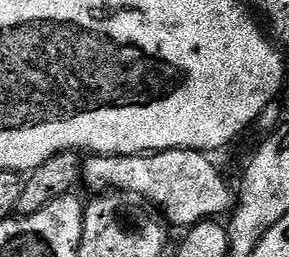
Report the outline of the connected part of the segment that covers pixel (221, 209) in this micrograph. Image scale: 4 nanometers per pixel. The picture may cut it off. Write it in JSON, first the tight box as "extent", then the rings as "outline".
{"extent":[82,148,234,229],"outline":[[[183,148],[142,156],[92,154],[87,158],[89,160],[85,159],[82,164],[83,187],[88,187],[92,194],[108,194],[115,190],[129,197],[141,196],[145,200],[143,203],[153,204],[148,206],[155,209],[169,225],[184,225],[190,229],[203,220],[227,217],[234,207],[233,185],[231,188],[224,181],[223,174],[212,161],[213,157],[203,152]]]}

